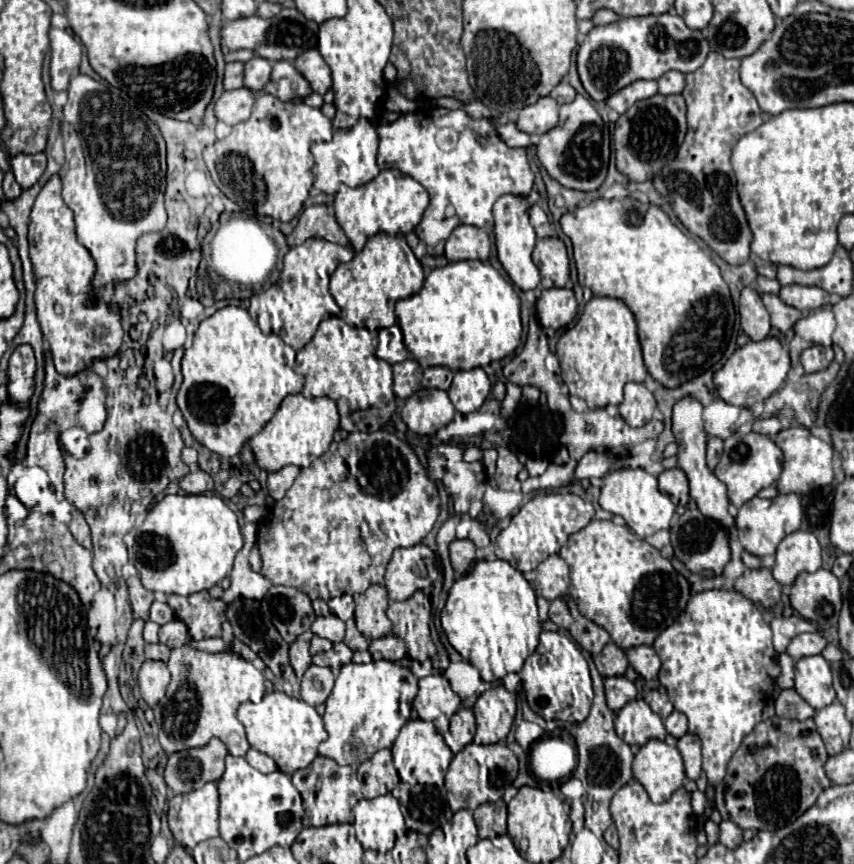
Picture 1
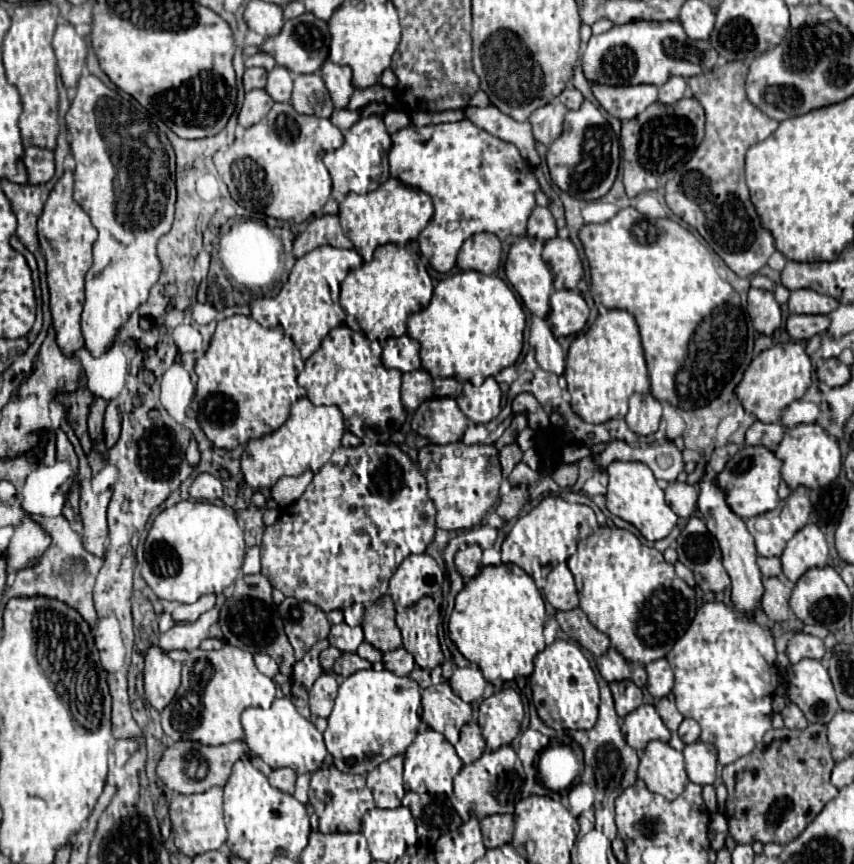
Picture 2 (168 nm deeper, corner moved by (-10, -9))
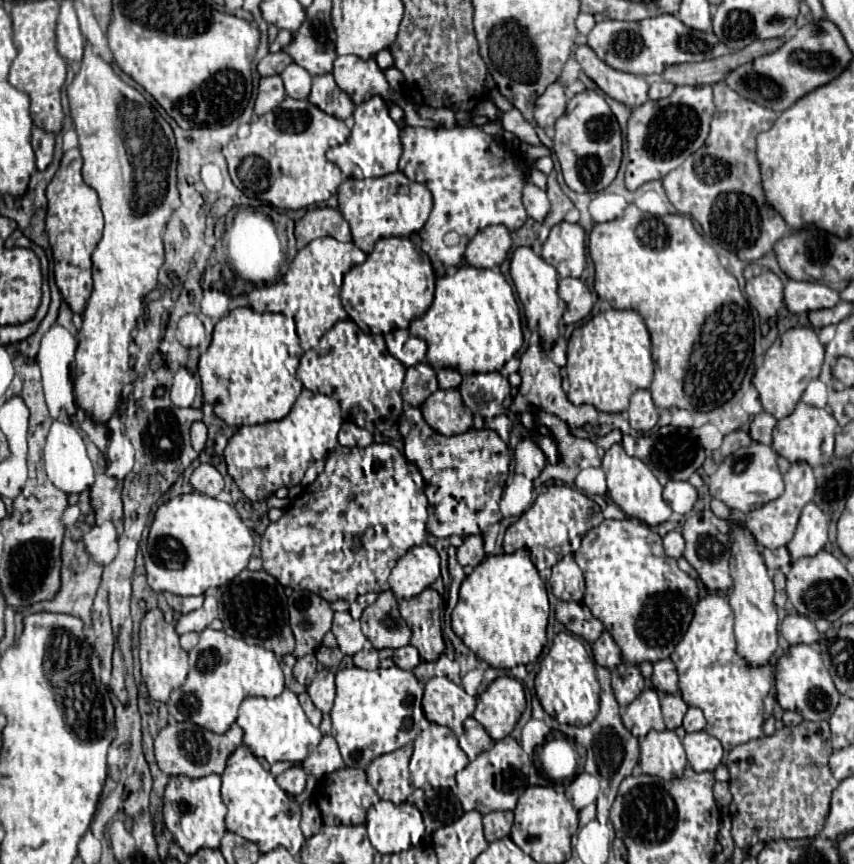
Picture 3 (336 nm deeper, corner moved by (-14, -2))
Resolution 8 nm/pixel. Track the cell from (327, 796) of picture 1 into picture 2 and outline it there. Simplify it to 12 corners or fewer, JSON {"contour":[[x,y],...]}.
{"contour":[[320,768],[310,780],[322,834],[360,832],[366,778]]}

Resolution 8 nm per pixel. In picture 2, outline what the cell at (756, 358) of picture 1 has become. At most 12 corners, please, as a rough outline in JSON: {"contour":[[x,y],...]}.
{"contour":[[774,344],[750,362],[734,396],[760,422],[808,390],[802,344]]}

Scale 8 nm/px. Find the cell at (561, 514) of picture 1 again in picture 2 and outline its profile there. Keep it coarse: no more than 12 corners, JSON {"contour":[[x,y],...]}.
{"contour":[[549,495],[520,516],[502,562],[534,580],[598,530],[590,506]]}

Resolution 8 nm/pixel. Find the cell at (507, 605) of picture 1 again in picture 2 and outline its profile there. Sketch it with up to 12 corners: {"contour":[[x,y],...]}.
{"contour":[[516,564],[482,568],[448,630],[494,688],[532,674],[544,598]]}

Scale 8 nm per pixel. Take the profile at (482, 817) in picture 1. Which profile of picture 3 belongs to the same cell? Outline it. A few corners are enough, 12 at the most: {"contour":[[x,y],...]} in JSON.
{"contour":[[510,811],[484,815],[486,839],[508,837]]}

